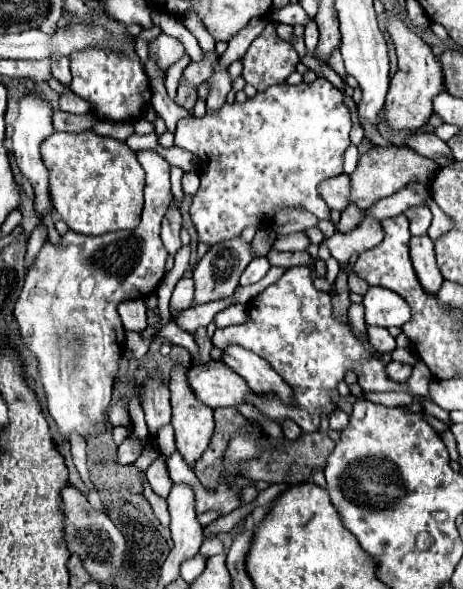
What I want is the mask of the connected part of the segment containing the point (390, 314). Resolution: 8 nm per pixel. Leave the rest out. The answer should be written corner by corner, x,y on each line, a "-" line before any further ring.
371,287
365,297
365,323
377,327
403,327
405,321
411,319
409,305
397,293
385,287

